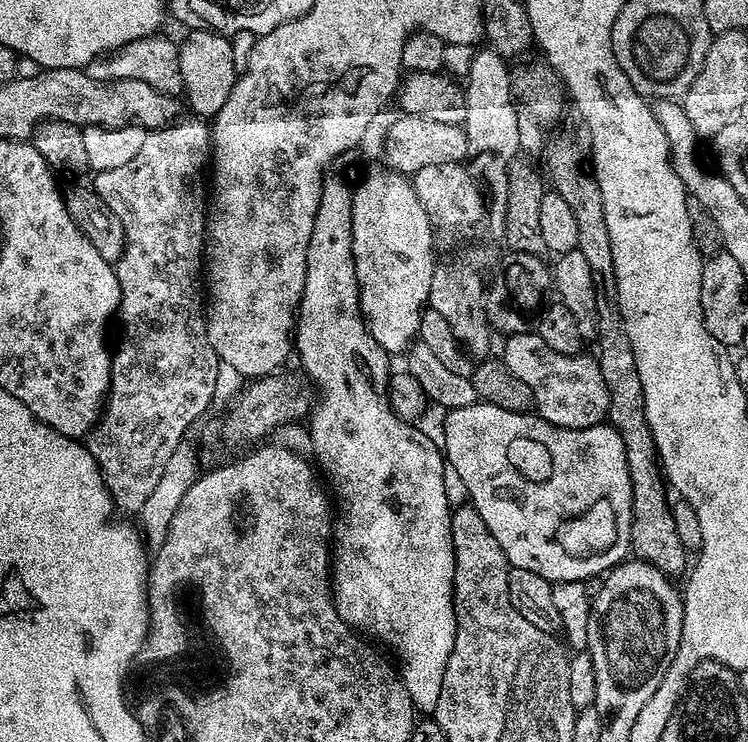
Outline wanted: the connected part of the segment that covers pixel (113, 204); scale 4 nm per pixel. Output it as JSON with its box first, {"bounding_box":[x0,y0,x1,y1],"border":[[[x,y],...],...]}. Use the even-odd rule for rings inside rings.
{"bounding_box":[86,118,220,514],"border":[[[185,118],[177,119],[175,122],[168,124],[165,128],[151,129],[151,139],[146,142],[142,142],[142,151],[134,157],[131,162],[125,162],[122,166],[117,166],[115,170],[102,170],[95,173],[90,180],[90,186],[98,194],[100,201],[106,205],[118,218],[118,222],[122,222],[122,230],[124,231],[124,252],[121,254],[119,260],[116,261],[114,267],[116,270],[116,277],[118,278],[118,286],[120,287],[120,310],[118,313],[118,324],[120,320],[120,341],[115,341],[114,351],[112,352],[112,381],[108,387],[108,399],[105,400],[103,409],[100,414],[99,420],[96,421],[96,425],[93,426],[91,432],[86,437],[86,443],[90,454],[94,458],[94,462],[100,467],[100,473],[104,479],[104,484],[108,487],[108,492],[112,496],[112,503],[117,509],[120,508],[124,512],[132,512],[132,514],[139,514],[142,510],[142,506],[150,499],[150,494],[158,487],[158,482],[162,479],[163,472],[166,471],[166,462],[170,462],[170,454],[174,454],[176,447],[182,443],[185,443],[186,437],[184,436],[188,432],[188,427],[207,410],[208,407],[214,404],[214,382],[218,382],[218,370],[220,369],[220,359],[218,354],[214,354],[214,346],[210,346],[210,338],[208,337],[208,321],[206,319],[206,296],[202,291],[202,265],[205,263],[204,259],[204,241],[206,239],[206,169],[210,164],[210,153],[212,151],[212,133],[209,125],[205,123],[203,119],[191,118],[192,120],[184,120]]]}

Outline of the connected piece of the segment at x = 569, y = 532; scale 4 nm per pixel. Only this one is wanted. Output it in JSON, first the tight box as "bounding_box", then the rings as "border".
{"bounding_box":[444,402,632,582],"border":[[[477,402],[470,406],[451,409],[444,417],[446,430],[446,460],[458,470],[458,478],[468,484],[468,500],[471,507],[482,514],[482,522],[490,526],[490,534],[500,540],[502,550],[506,554],[509,565],[522,570],[534,570],[534,574],[542,574],[542,578],[553,582],[558,580],[586,580],[591,576],[604,576],[629,555],[632,542],[632,491],[630,490],[630,470],[626,466],[626,446],[622,446],[622,438],[612,425],[601,422],[589,428],[559,428],[546,422],[538,414],[527,412],[511,412],[502,410],[502,406],[494,406]]]}

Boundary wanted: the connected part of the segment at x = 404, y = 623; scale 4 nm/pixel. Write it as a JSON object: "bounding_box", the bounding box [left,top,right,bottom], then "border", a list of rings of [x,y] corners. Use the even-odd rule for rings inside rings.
{"bounding_box":[294,175,456,714],"border":[[[325,175],[322,182],[322,198],[318,202],[318,214],[314,214],[314,230],[310,230],[310,246],[306,250],[306,286],[302,290],[300,307],[296,310],[294,329],[294,352],[297,357],[300,355],[301,366],[299,367],[318,393],[318,399],[313,403],[311,413],[306,420],[306,427],[312,439],[311,455],[316,456],[315,463],[326,480],[328,475],[327,483],[330,485],[330,492],[335,497],[334,504],[338,509],[338,515],[334,520],[334,543],[330,548],[332,594],[338,614],[350,627],[354,630],[365,628],[366,631],[372,632],[373,641],[381,640],[400,659],[398,675],[406,686],[406,694],[410,694],[413,709],[420,714],[432,714],[435,713],[438,698],[442,695],[442,674],[446,674],[446,662],[450,658],[450,650],[454,650],[456,633],[456,615],[452,602],[454,576],[452,506],[446,498],[444,474],[446,460],[443,451],[434,446],[417,425],[402,422],[389,404],[388,380],[392,373],[391,357],[389,353],[382,350],[382,346],[378,346],[378,342],[374,342],[374,338],[368,333],[368,325],[360,314],[360,287],[354,270],[354,250],[352,249],[353,185],[347,184],[340,176],[332,175]]]}

